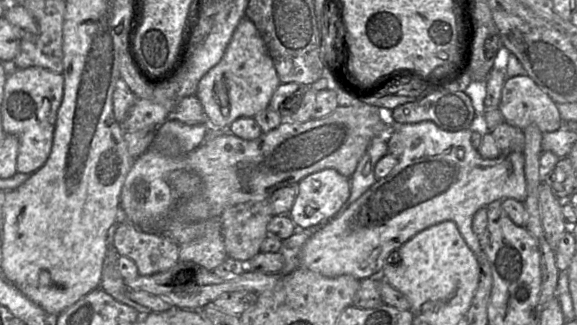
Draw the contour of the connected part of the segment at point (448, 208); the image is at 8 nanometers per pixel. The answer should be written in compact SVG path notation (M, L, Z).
M431 121L412 124L390 122L389 130L399 134L403 153L391 172L378 179L341 214L316 228L305 242L300 254L301 267L326 277L351 275L358 280L368 277L381 278L381 270L389 254L420 231L435 224L452 221L477 258L479 277L482 275L483 259L486 258L478 239L472 231L472 219L480 209L496 200L514 199L524 203L527 198L523 152L501 154L495 159L485 159L471 144L474 131L463 129L445 131Z

